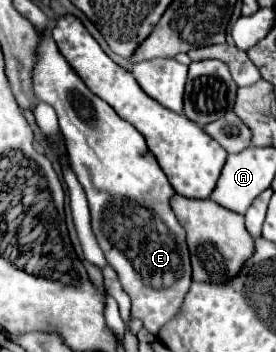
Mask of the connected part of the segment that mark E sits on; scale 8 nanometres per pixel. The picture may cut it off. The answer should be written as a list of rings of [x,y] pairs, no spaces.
[[[39,36],[39,52],[39,62],[33,70],[35,94],[41,102],[51,104],[59,116],[59,128],[67,144],[71,170],[75,172],[89,200],[93,232],[107,262],[117,270],[125,292],[131,296],[133,318],[141,318],[145,328],[151,334],[157,334],[159,328],[179,312],[181,302],[191,286],[191,260],[185,230],[169,204],[175,190],[161,170],[157,158],[147,148],[145,138],[129,122],[119,118],[117,112],[113,112],[113,108],[109,108],[99,96],[95,96],[77,74],[73,74],[51,36]]]

